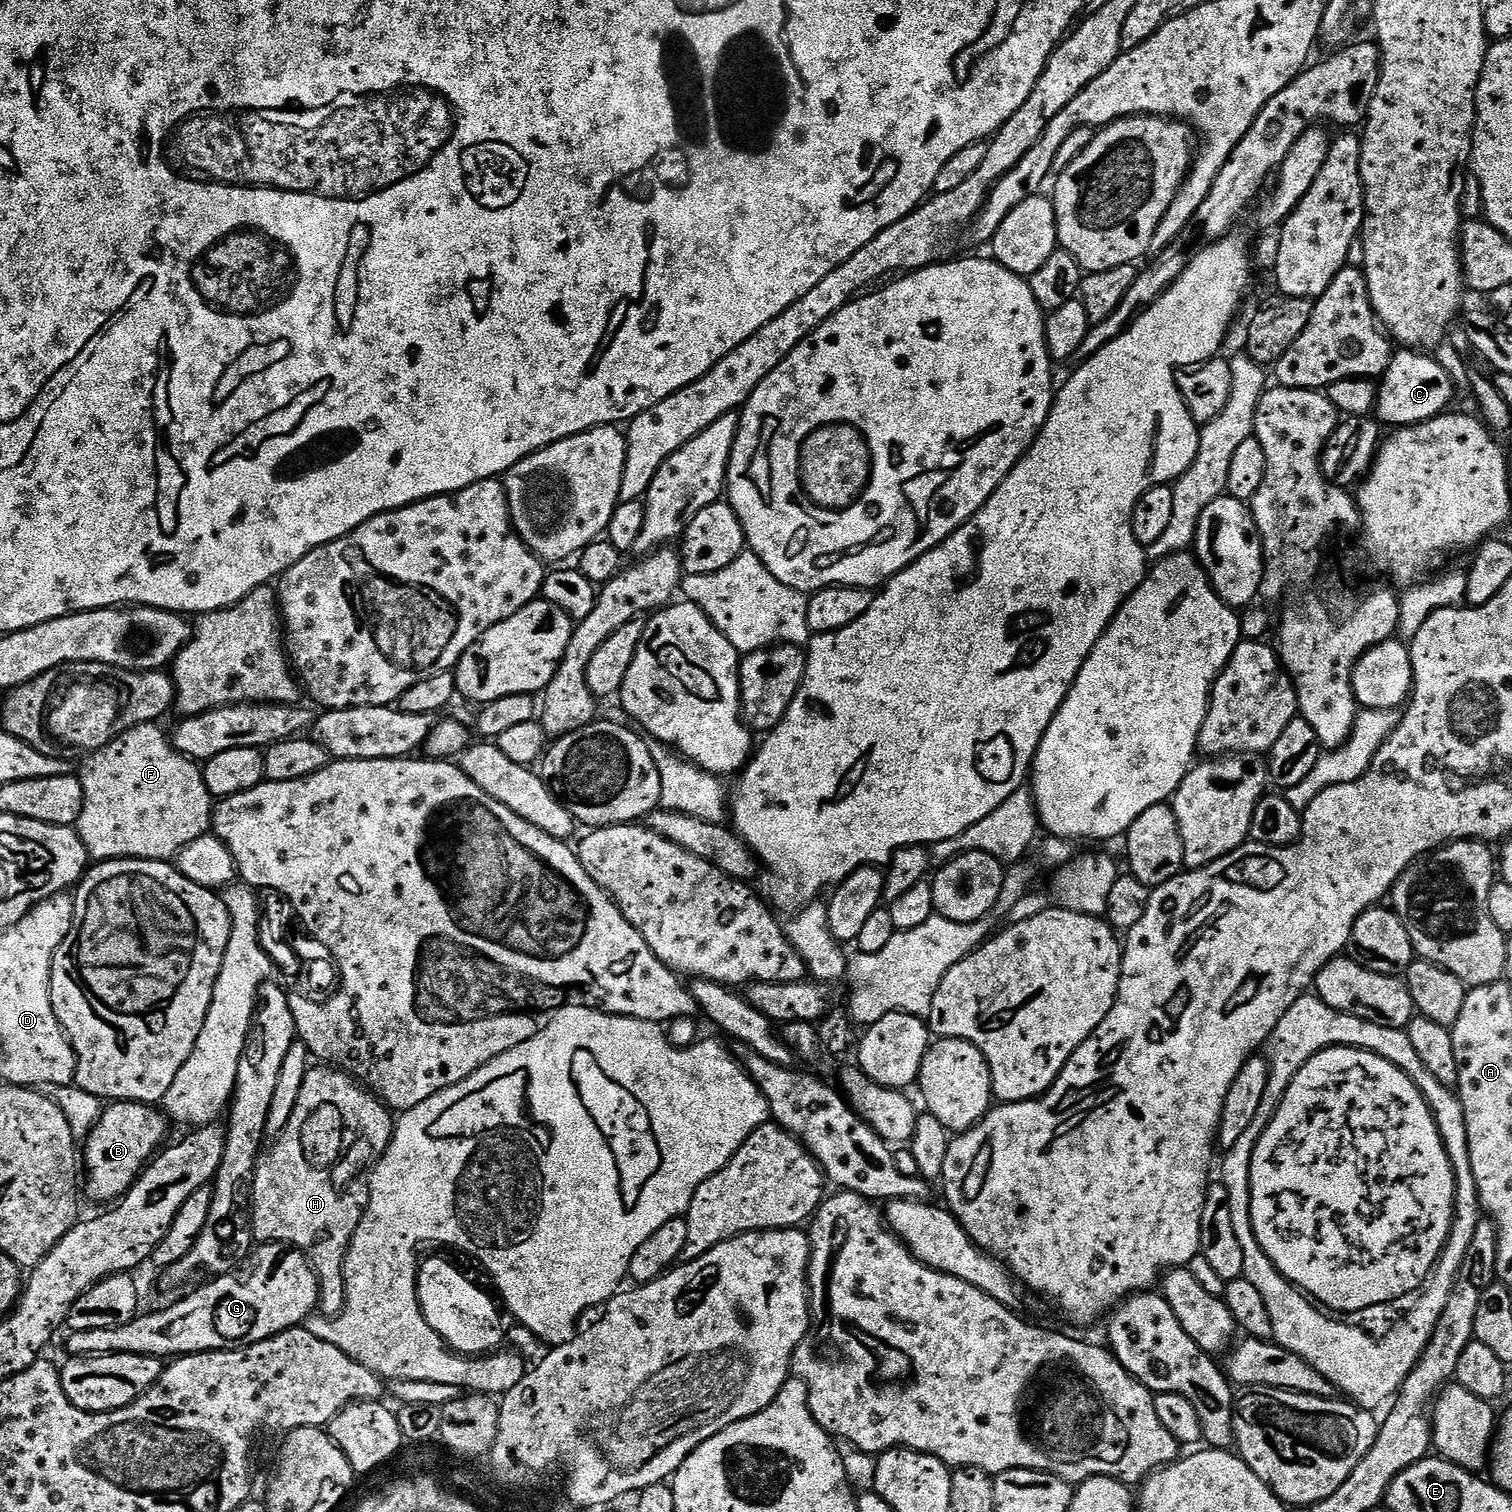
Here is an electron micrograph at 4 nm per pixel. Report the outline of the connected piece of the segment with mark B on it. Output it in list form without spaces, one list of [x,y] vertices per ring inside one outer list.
[[[109,1103],[101,1111],[99,1122],[82,1148],[82,1164],[83,1167],[84,1164],[88,1167],[87,1195],[89,1192],[96,1200],[112,1200],[108,1202],[116,1202],[123,1198],[132,1189],[136,1177],[144,1171],[165,1143],[167,1123],[169,1124],[169,1121],[165,1113],[151,1104]]]

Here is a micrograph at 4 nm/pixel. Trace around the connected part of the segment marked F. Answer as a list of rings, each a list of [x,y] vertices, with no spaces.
[[[159,723],[143,724],[126,730],[118,738],[110,741],[106,747],[91,753],[84,765],[79,765],[78,779],[84,791],[84,809],[74,825],[79,832],[82,842],[86,846],[89,857],[93,861],[103,862],[106,860],[167,860],[179,857],[181,850],[190,842],[207,837],[212,827],[212,813],[214,811],[214,798],[208,793],[208,787],[204,781],[204,774],[199,763],[193,762],[187,756],[177,752],[172,747],[171,739],[160,729]]]

